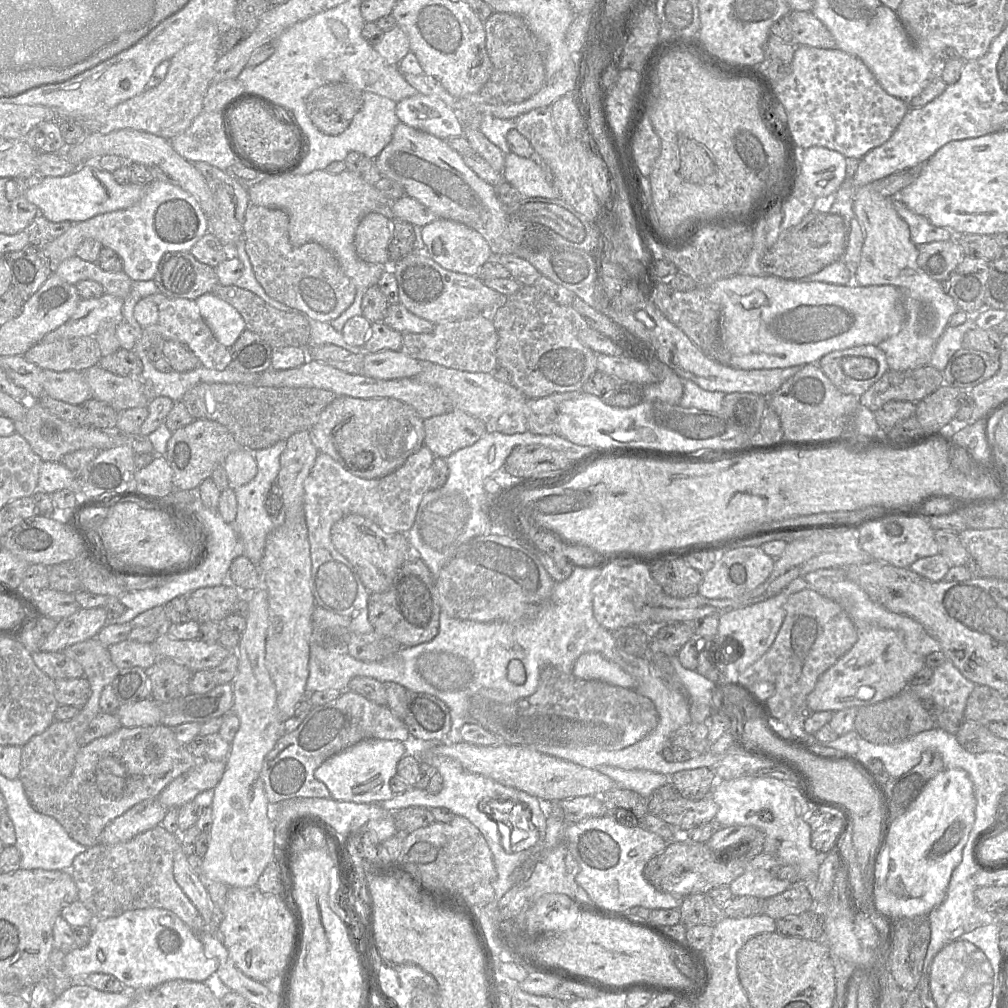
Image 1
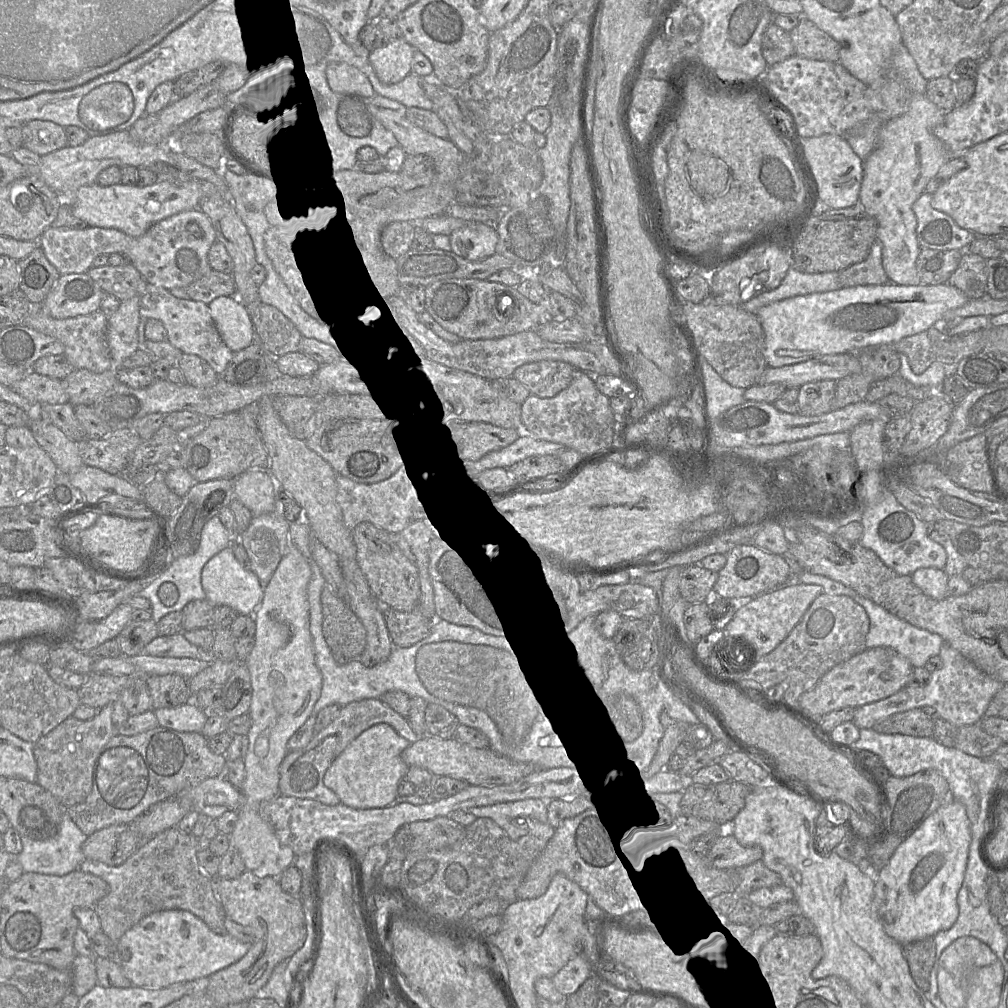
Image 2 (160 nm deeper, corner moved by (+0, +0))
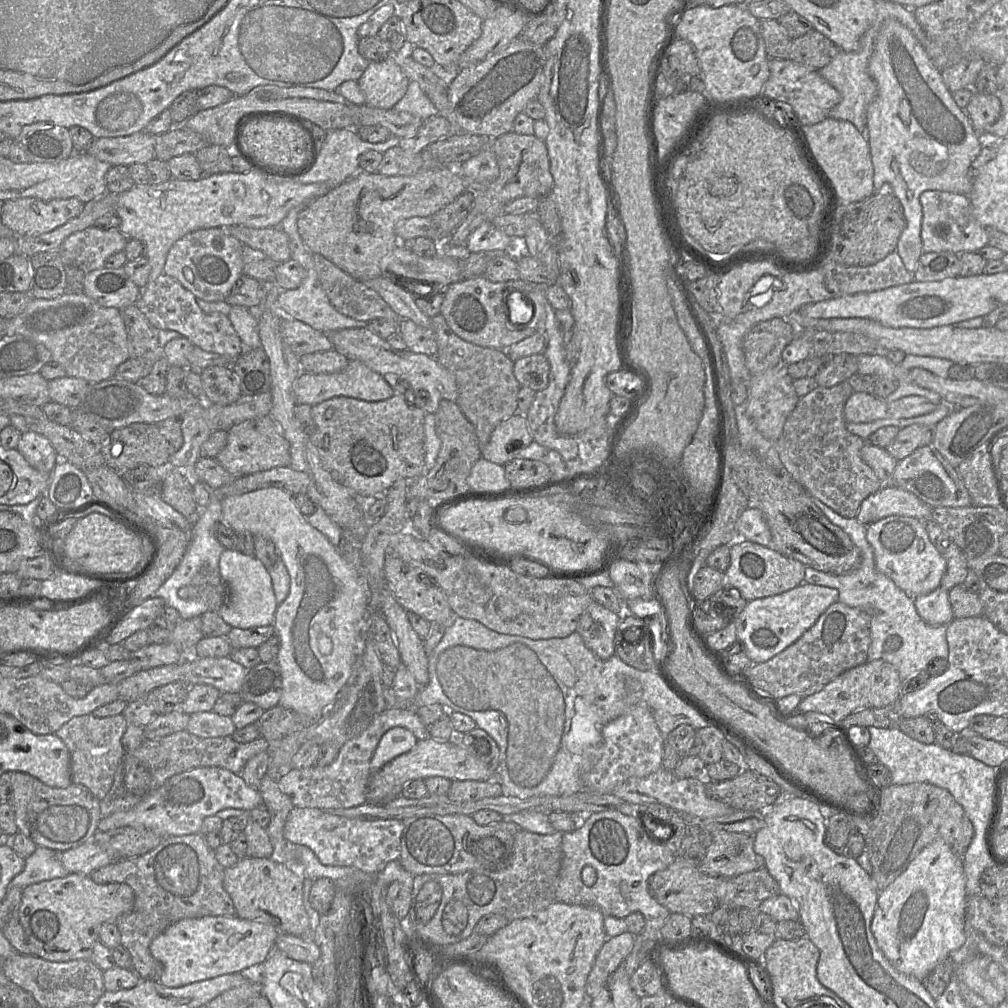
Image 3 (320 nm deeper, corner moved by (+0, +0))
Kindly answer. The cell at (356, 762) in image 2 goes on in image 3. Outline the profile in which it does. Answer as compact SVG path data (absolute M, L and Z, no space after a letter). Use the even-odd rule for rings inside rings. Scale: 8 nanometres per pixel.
M394 727L381 738L370 762L371 774L380 770L391 760L408 753L417 744L418 739L407 729Z

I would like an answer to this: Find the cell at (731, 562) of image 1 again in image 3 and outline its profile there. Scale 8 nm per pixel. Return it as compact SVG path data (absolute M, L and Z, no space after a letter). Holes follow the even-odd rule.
M736 539L730 545L730 564L725 571L724 590L737 589L747 601L786 592L804 581L806 566L768 546Z

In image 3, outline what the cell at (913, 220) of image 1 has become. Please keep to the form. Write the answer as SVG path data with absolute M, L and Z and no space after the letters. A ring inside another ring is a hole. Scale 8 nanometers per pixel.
M927 190L920 196L923 209L921 238L923 251L950 251L957 254L963 252L978 252L988 245L988 236L975 218L969 195L947 191Z

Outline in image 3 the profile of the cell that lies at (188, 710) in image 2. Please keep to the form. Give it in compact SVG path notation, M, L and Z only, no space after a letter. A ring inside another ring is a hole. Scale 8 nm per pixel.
M213 710L189 715L185 730L201 738L231 736L237 729L231 717L219 715Z

